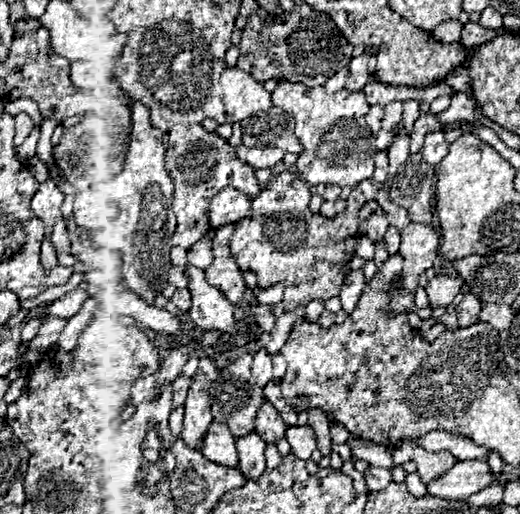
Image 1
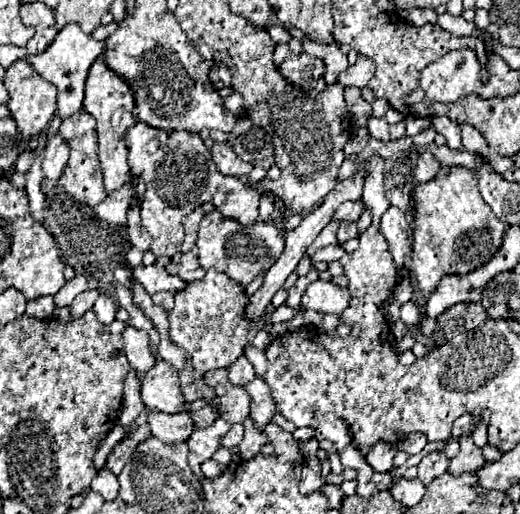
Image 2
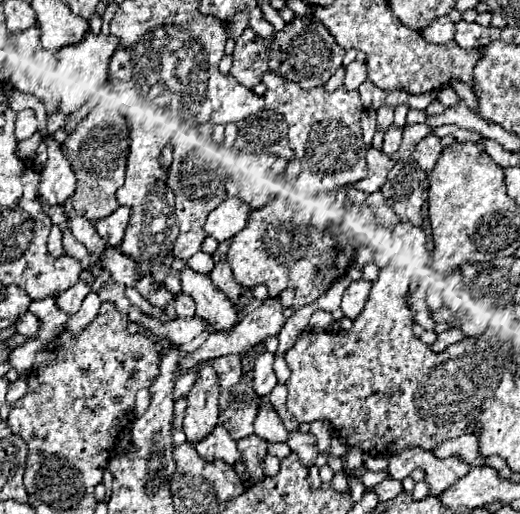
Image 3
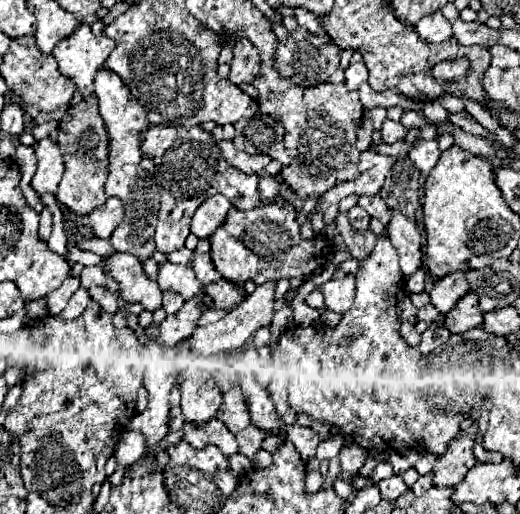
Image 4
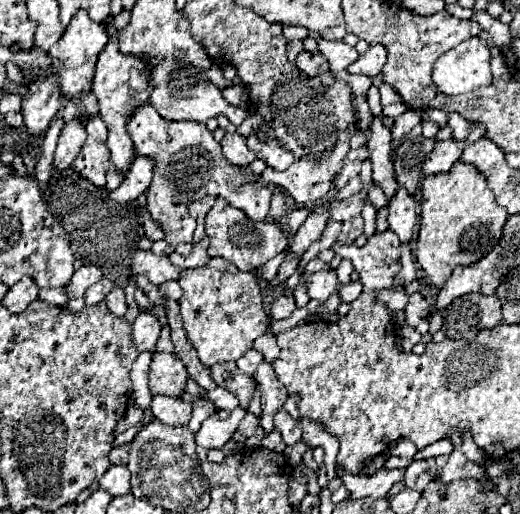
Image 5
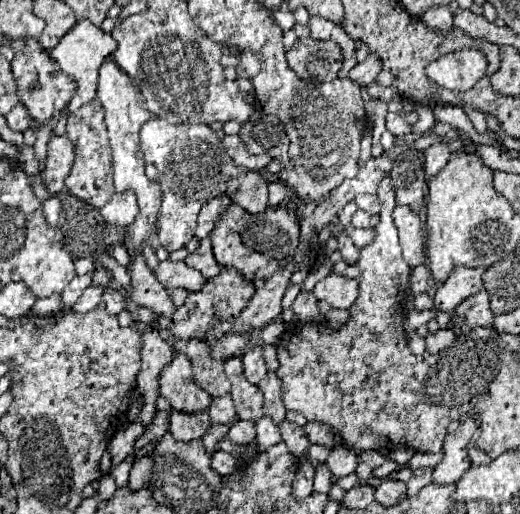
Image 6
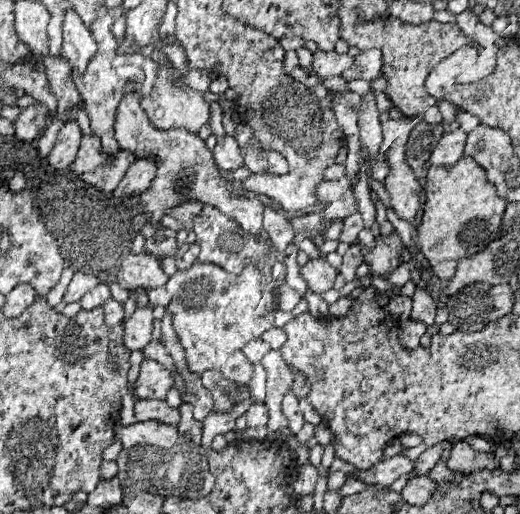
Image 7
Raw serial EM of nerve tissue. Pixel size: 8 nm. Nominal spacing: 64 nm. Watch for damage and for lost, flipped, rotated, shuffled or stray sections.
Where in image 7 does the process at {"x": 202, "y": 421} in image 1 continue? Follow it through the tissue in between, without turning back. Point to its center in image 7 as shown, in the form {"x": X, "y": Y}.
{"x": 154, "y": 381}

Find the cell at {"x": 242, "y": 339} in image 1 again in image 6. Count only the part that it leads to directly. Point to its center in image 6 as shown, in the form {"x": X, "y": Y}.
{"x": 171, "y": 274}

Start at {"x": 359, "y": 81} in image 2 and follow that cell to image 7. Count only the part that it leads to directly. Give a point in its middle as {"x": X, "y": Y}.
{"x": 368, "y": 65}

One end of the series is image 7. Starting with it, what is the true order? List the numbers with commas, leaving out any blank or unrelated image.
7, 5, 2, 6, 4, 3, 1

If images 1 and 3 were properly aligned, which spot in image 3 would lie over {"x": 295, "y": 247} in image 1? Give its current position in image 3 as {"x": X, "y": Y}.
{"x": 300, "y": 257}

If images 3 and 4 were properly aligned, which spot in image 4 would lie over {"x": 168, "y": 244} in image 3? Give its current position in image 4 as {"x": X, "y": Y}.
{"x": 156, "y": 241}

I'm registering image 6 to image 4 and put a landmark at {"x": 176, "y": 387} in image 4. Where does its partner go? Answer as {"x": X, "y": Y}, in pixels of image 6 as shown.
{"x": 169, "y": 388}

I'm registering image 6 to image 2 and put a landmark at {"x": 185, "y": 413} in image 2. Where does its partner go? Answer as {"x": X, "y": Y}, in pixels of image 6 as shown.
{"x": 195, "y": 405}

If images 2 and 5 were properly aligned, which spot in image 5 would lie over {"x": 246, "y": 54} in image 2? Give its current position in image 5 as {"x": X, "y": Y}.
{"x": 256, "y": 46}

